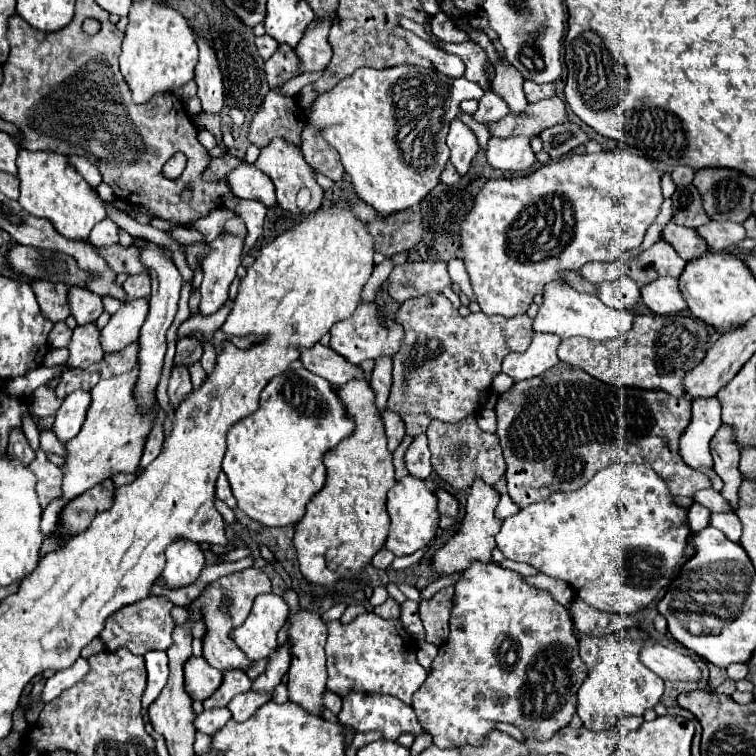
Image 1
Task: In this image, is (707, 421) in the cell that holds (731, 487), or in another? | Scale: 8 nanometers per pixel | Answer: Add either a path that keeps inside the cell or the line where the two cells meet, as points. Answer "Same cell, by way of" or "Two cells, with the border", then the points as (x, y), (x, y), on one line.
Two cells, with the border (721, 492), (724, 483), (715, 473), (712, 466), (713, 458), (710, 452), (710, 442), (717, 434), (718, 428), (722, 423)

